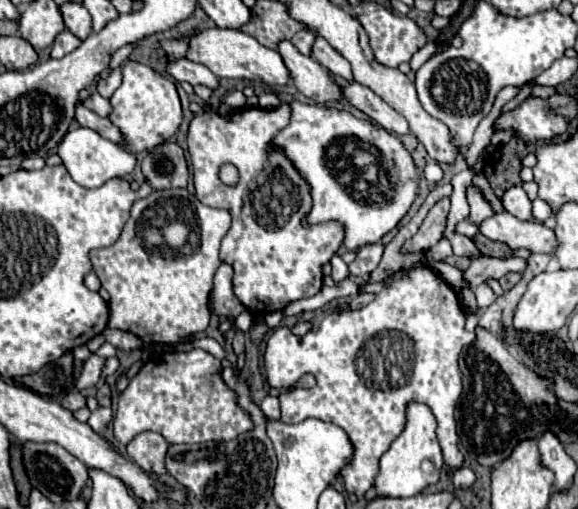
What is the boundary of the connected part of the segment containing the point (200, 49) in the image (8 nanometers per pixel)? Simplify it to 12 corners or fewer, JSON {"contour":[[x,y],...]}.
{"contour":[[240,29],[188,33],[186,59],[226,79],[286,85],[278,51]]}

